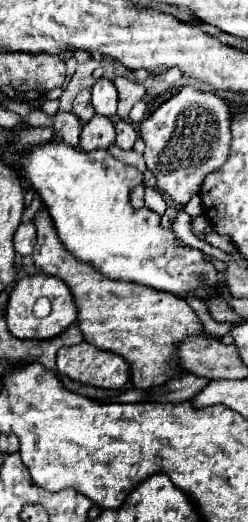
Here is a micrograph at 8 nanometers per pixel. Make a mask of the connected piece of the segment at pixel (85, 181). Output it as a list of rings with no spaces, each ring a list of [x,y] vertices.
[[[46,142],[32,146],[18,162],[18,176],[22,178],[24,186],[34,190],[44,208],[48,206],[48,214],[54,222],[54,228],[58,232],[58,238],[62,244],[86,264],[92,264],[94,268],[100,268],[104,276],[118,278],[118,280],[132,280],[146,286],[152,286],[162,292],[170,294],[194,294],[200,300],[210,300],[210,294],[216,292],[218,280],[216,280],[216,268],[204,260],[204,252],[190,248],[190,246],[178,246],[178,236],[170,228],[160,226],[160,216],[148,208],[134,210],[130,206],[130,188],[136,184],[142,184],[142,172],[130,164],[124,164],[108,154],[108,150],[96,150],[96,152],[84,152],[78,148],[68,146],[66,142]]]

